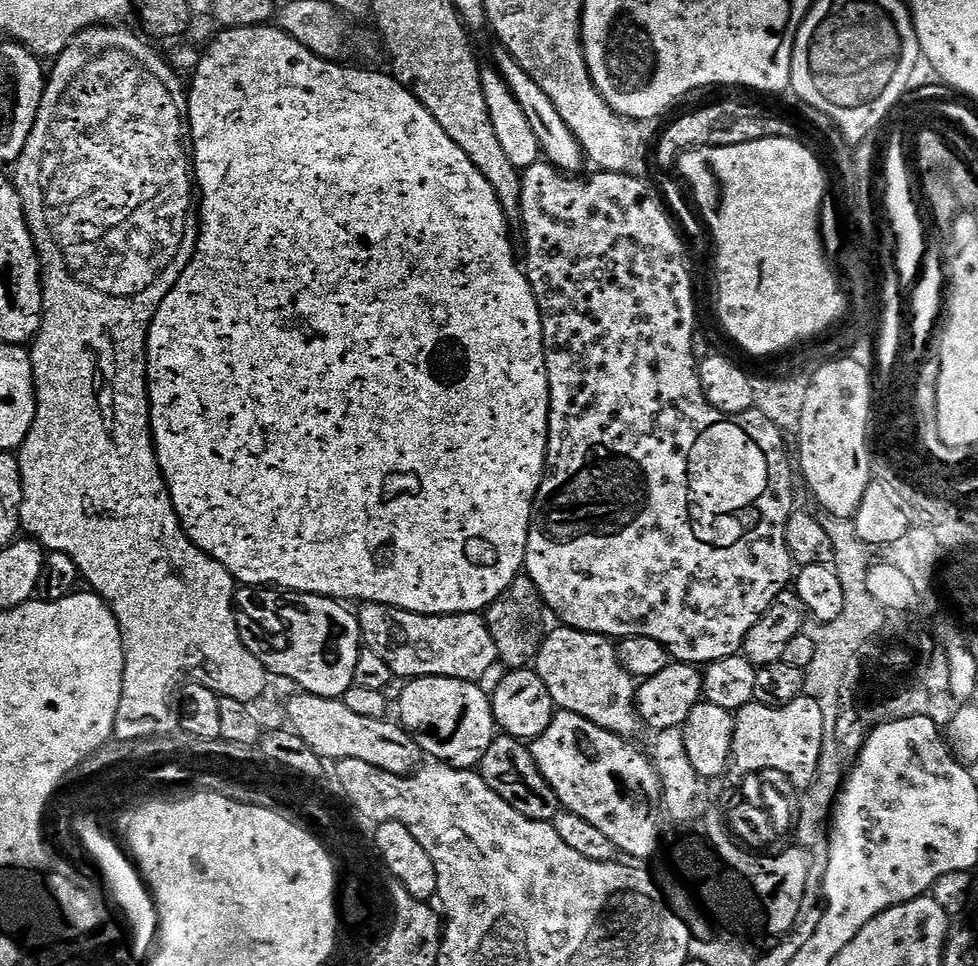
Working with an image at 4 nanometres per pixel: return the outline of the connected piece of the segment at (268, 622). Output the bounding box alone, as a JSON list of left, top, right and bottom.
[236,586,362,700]

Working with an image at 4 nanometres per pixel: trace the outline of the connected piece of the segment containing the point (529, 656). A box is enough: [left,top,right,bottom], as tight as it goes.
[486,574,554,670]

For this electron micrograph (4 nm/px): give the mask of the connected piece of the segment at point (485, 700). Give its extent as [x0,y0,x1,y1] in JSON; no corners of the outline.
[398,676,498,770]

